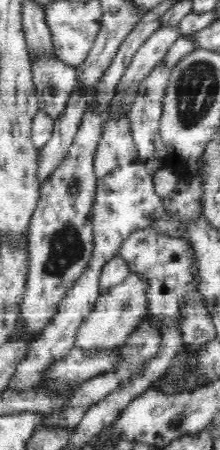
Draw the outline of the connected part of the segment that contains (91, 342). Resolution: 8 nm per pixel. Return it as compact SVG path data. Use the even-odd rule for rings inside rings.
M129 272L129 276L111 290L100 293L92 311L79 325L74 346L85 352L93 350L109 350L114 352L125 344L131 330L140 324L148 312L147 279Z

